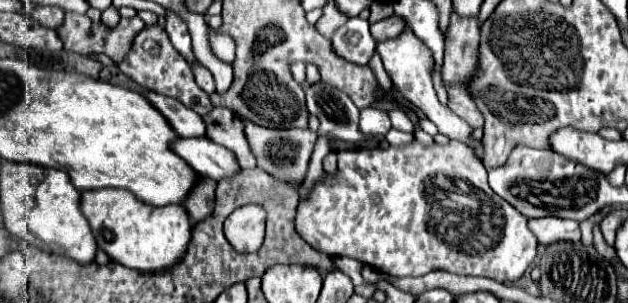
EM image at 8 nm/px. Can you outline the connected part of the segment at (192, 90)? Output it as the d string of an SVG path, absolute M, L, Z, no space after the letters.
M160 25L144 27L136 35L134 45L132 45L128 57L122 61L120 69L122 69L122 73L132 77L142 87L146 87L146 89L150 89L154 93L162 93L166 97L174 97L180 103L184 103L188 109L192 109L192 111L196 111L200 115L208 115L212 111L210 95L206 95L206 91L202 91L198 87L198 83L194 81L190 65L184 61L182 55L178 55L178 51L174 51L166 31Z

